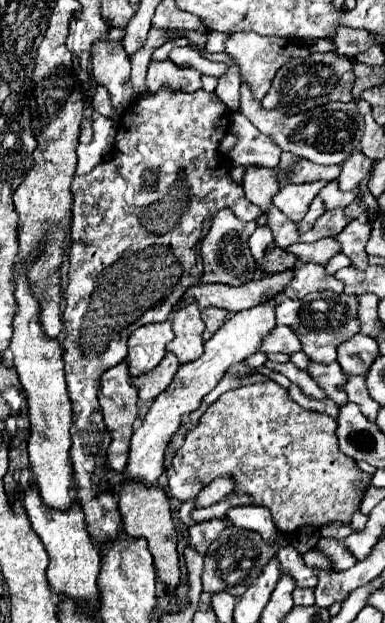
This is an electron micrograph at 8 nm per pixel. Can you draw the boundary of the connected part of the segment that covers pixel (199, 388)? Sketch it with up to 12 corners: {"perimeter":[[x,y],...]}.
{"perimeter":[[275,300],[227,320],[201,358],[179,366],[143,426],[125,474],[93,472],[97,492],[153,486],[179,416],[275,326]]}

